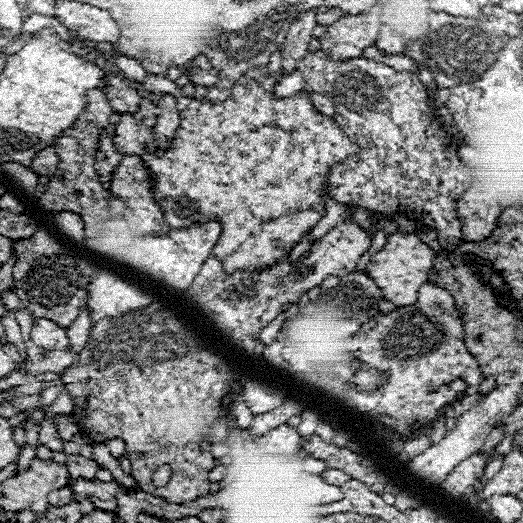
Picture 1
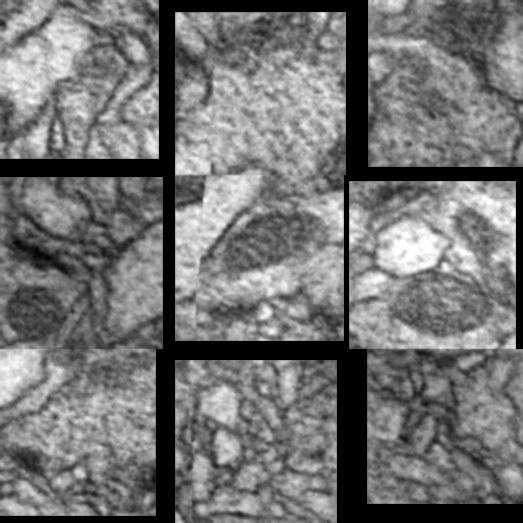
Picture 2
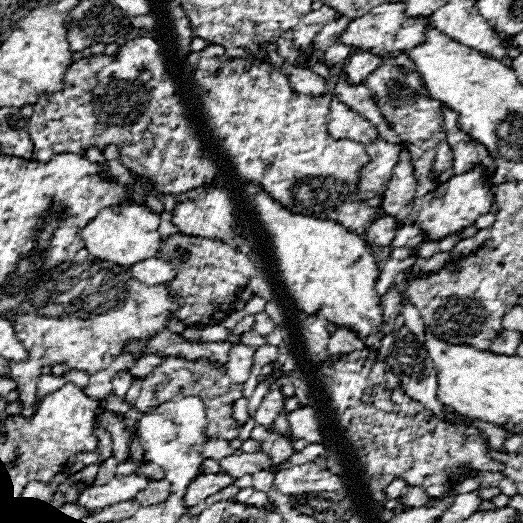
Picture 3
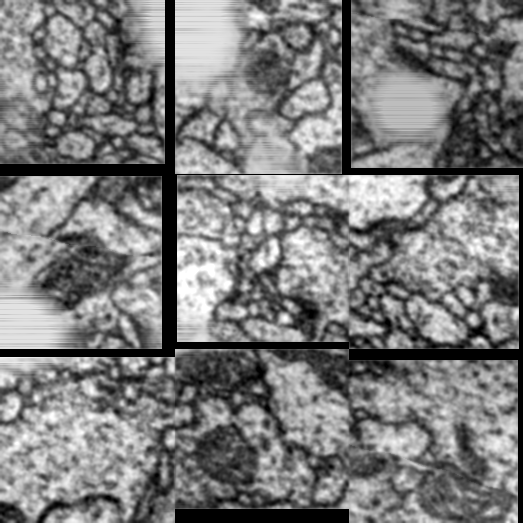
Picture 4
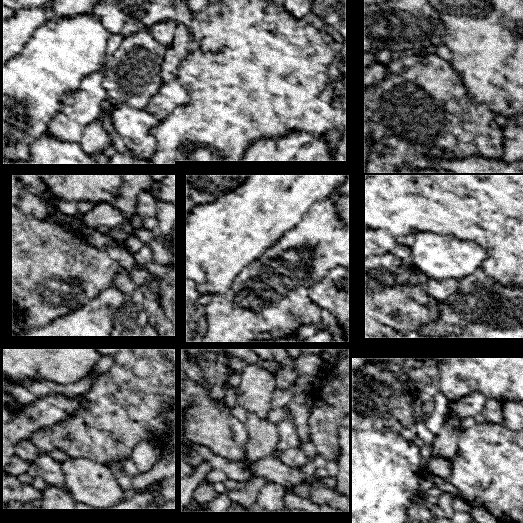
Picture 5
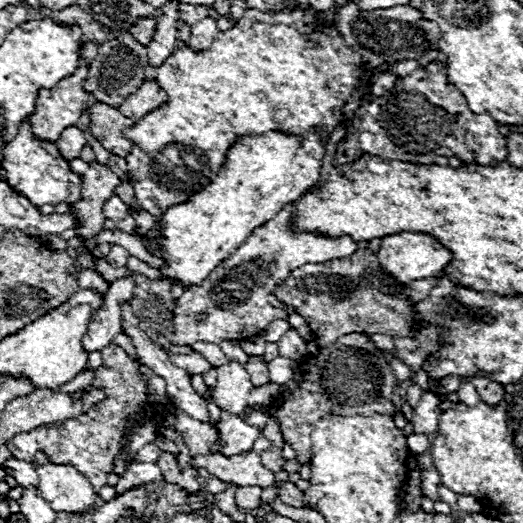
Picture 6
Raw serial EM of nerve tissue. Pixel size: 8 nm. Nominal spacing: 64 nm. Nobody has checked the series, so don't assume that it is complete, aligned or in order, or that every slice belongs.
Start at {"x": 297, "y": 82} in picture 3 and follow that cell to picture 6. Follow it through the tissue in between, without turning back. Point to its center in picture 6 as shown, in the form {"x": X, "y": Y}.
{"x": 204, "y": 33}

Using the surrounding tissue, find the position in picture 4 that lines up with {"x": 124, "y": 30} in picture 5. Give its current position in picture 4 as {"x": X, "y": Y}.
{"x": 255, "y": 29}

